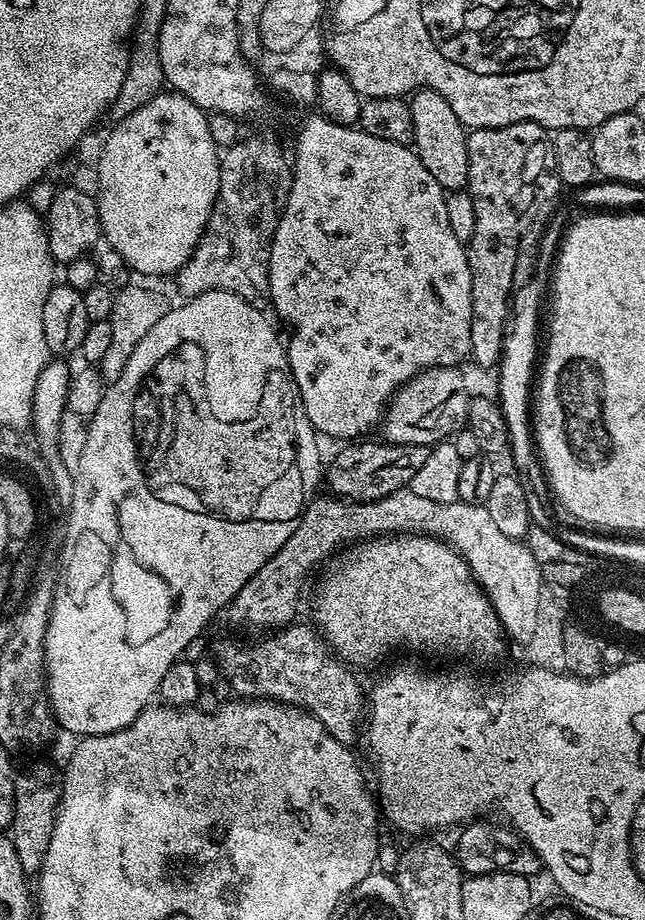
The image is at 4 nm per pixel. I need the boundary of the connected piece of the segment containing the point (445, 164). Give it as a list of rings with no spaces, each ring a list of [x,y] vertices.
[[[425,88],[411,97],[412,140],[414,151],[419,156],[422,166],[434,174],[434,182],[444,187],[445,193],[458,192],[468,186],[468,132],[464,124],[450,110],[450,102],[438,94]]]

